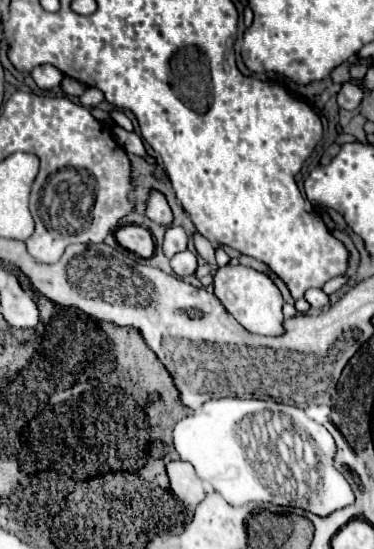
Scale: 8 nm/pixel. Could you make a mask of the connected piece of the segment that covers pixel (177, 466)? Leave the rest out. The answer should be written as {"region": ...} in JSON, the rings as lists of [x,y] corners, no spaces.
{"region":[[[169,461],[165,465],[167,477],[169,477],[169,485],[171,491],[185,503],[185,505],[195,505],[205,497],[205,489],[201,485],[201,481],[195,475],[195,469],[191,463],[187,461]]]}

